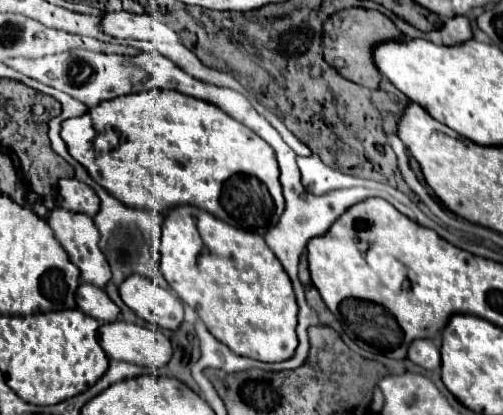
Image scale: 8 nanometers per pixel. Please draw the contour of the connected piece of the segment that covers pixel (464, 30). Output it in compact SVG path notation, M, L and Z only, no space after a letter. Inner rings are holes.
M455 16L455 18L449 18L441 30L441 42L447 44L447 46L453 46L453 44L461 44L465 40L471 38L471 28L469 28L469 20L467 16Z

